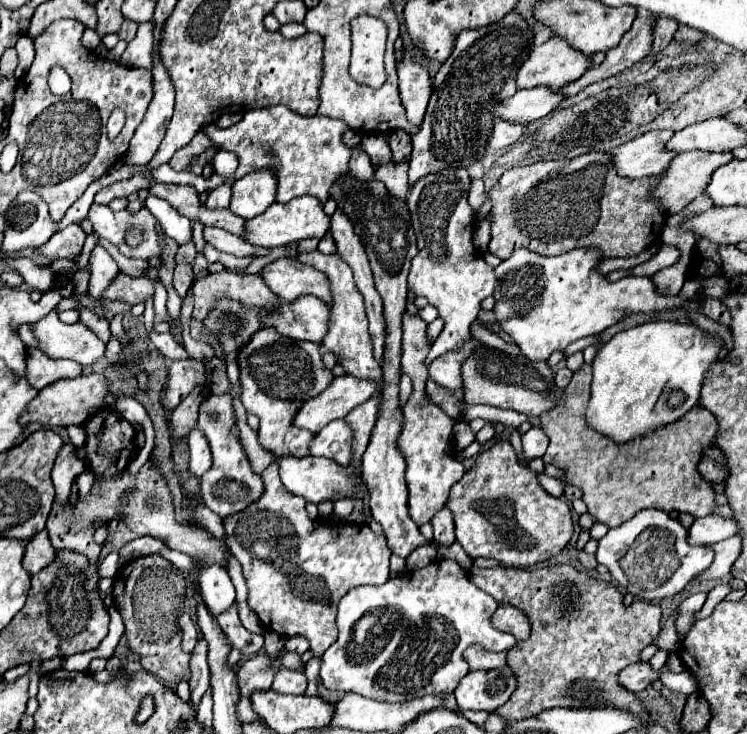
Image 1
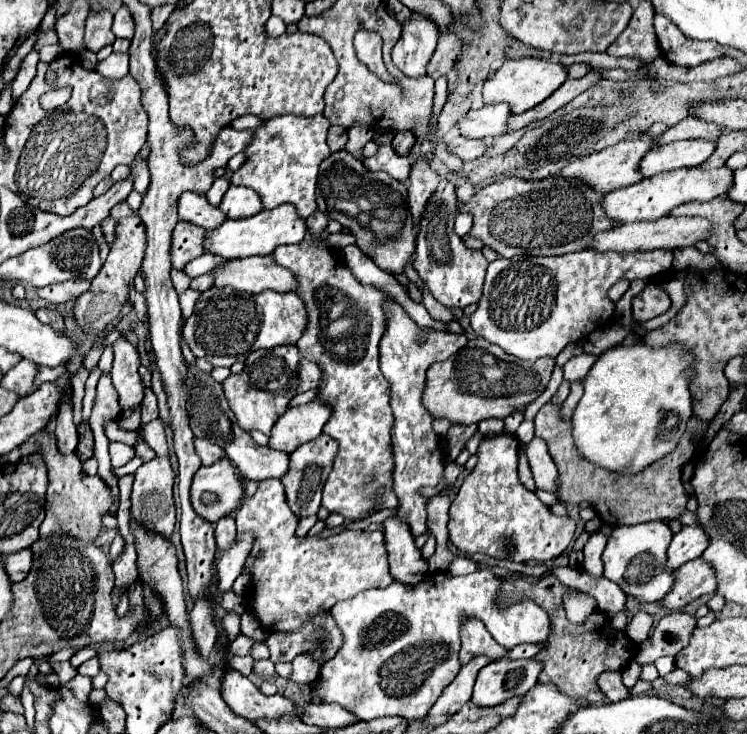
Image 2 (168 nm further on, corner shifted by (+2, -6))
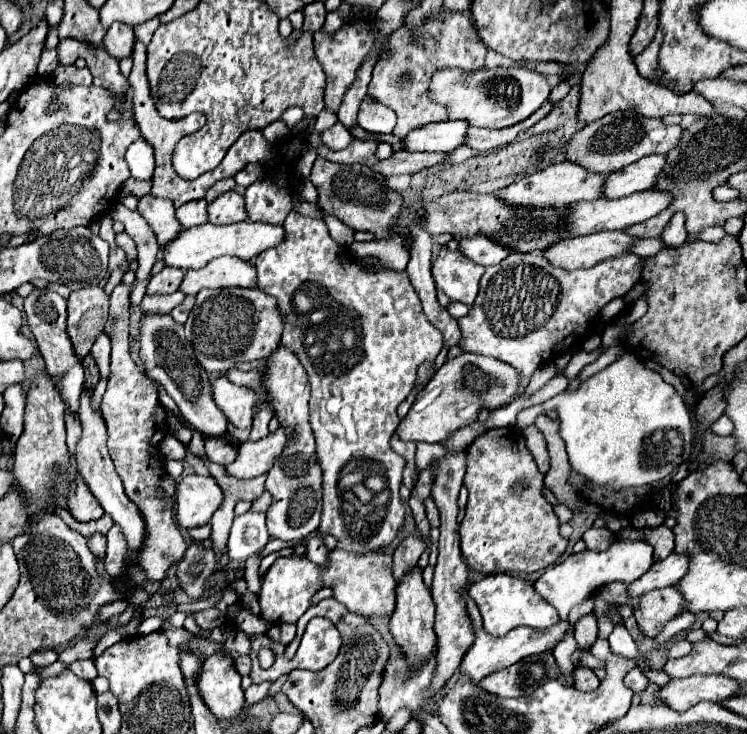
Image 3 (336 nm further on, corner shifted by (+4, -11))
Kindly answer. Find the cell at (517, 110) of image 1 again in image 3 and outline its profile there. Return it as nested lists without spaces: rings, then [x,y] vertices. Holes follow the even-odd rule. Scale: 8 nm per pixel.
[[[446,120],[436,124],[426,124],[412,130],[404,142],[406,150],[412,152],[452,152],[466,142],[470,124],[466,120]]]

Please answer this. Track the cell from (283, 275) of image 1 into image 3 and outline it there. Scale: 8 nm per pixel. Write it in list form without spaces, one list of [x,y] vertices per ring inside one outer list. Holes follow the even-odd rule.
[[[222,256],[212,260],[200,270],[188,270],[180,284],[184,294],[196,296],[202,288],[256,288],[256,268],[252,262],[238,260],[234,256]]]

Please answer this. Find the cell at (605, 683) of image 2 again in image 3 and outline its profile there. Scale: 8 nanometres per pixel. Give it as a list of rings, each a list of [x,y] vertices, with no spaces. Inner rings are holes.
[[[578,668],[578,672],[574,672],[574,686],[580,688],[580,692],[588,692],[588,690],[596,690],[600,686],[598,676],[594,674],[592,668]]]

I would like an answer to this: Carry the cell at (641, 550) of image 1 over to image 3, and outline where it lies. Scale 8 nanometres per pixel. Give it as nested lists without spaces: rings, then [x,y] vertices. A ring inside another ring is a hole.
[[[618,538],[606,552],[592,552],[584,550],[580,554],[568,556],[564,562],[548,568],[536,582],[534,590],[546,598],[560,614],[562,620],[568,620],[568,614],[574,606],[586,602],[586,599],[602,588],[608,582],[624,582],[632,584],[642,576],[646,570],[650,570],[654,564],[654,548],[646,540],[630,540],[630,538]]]

